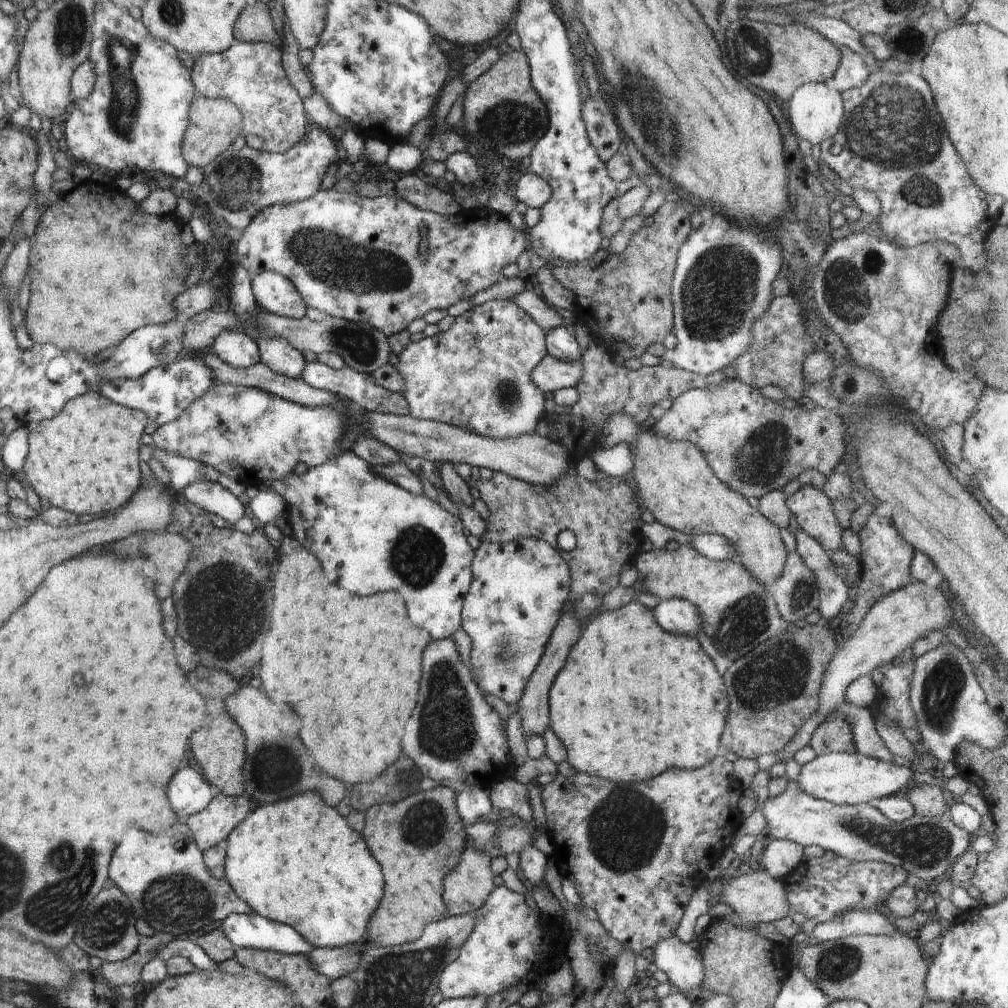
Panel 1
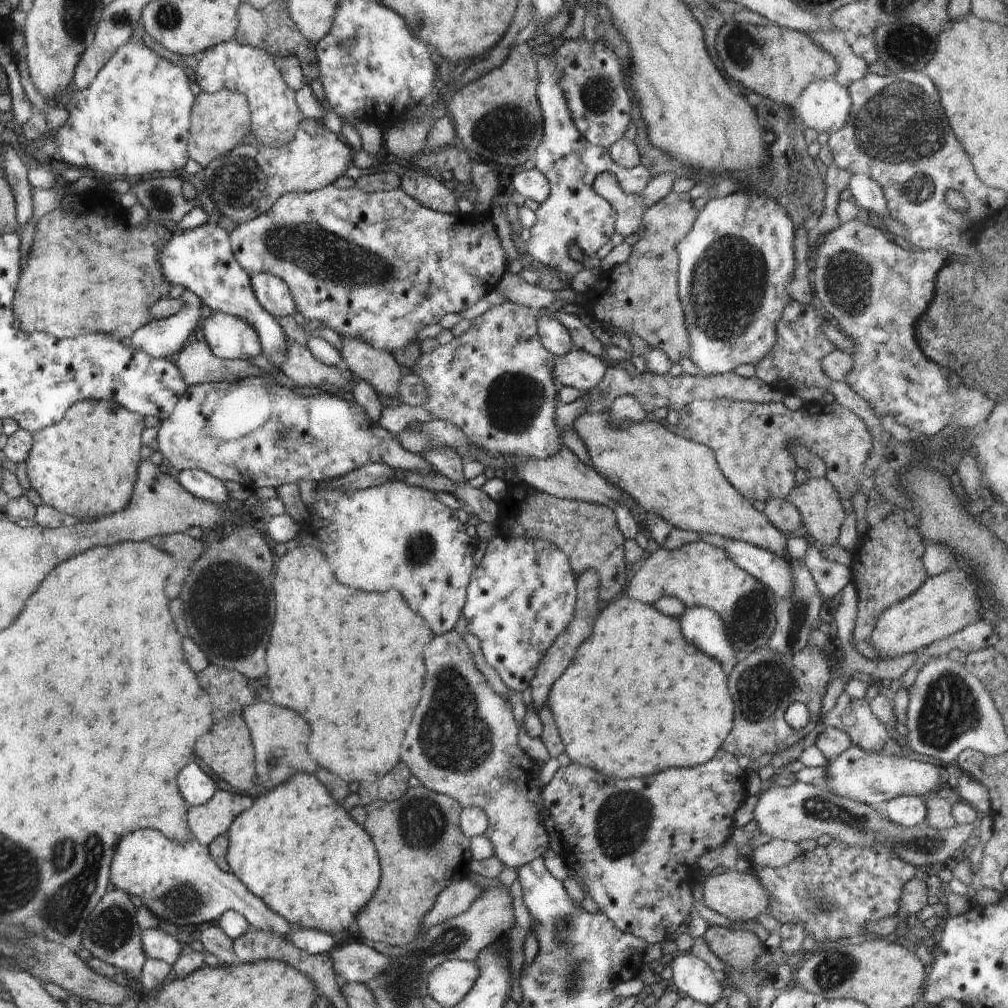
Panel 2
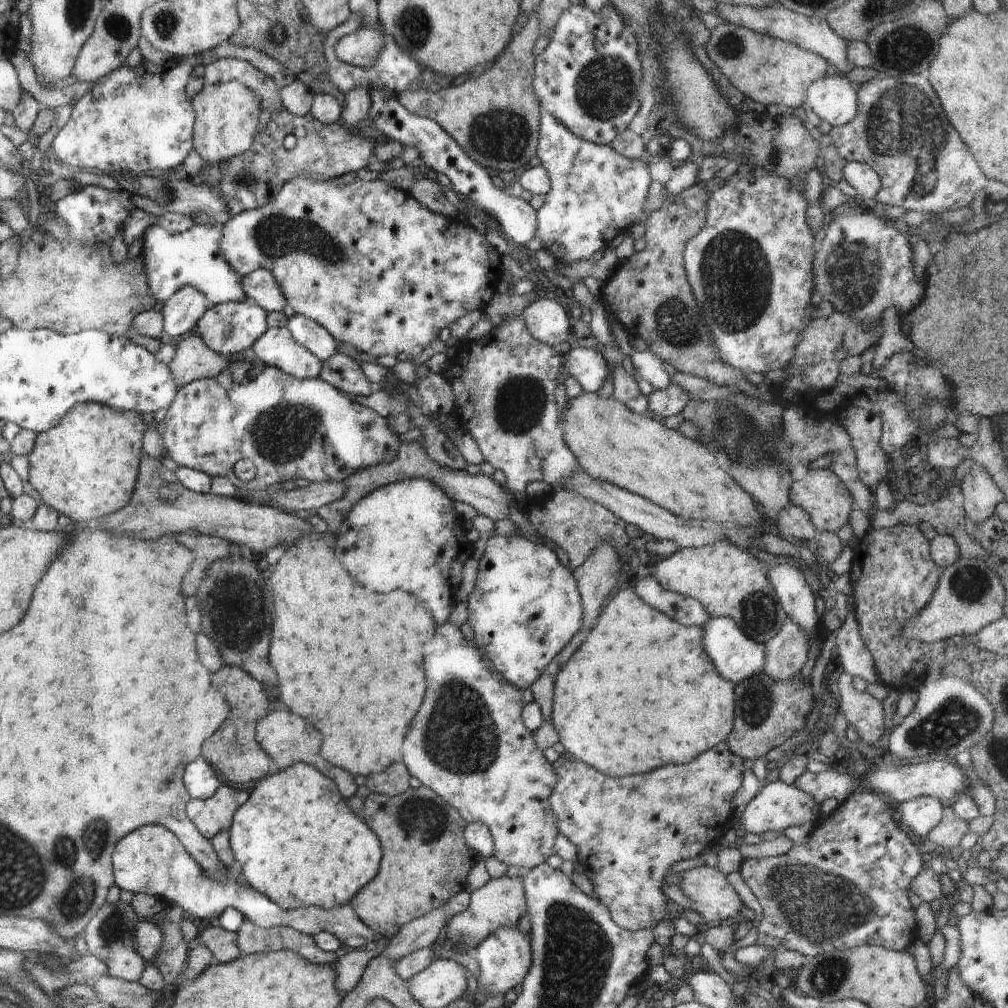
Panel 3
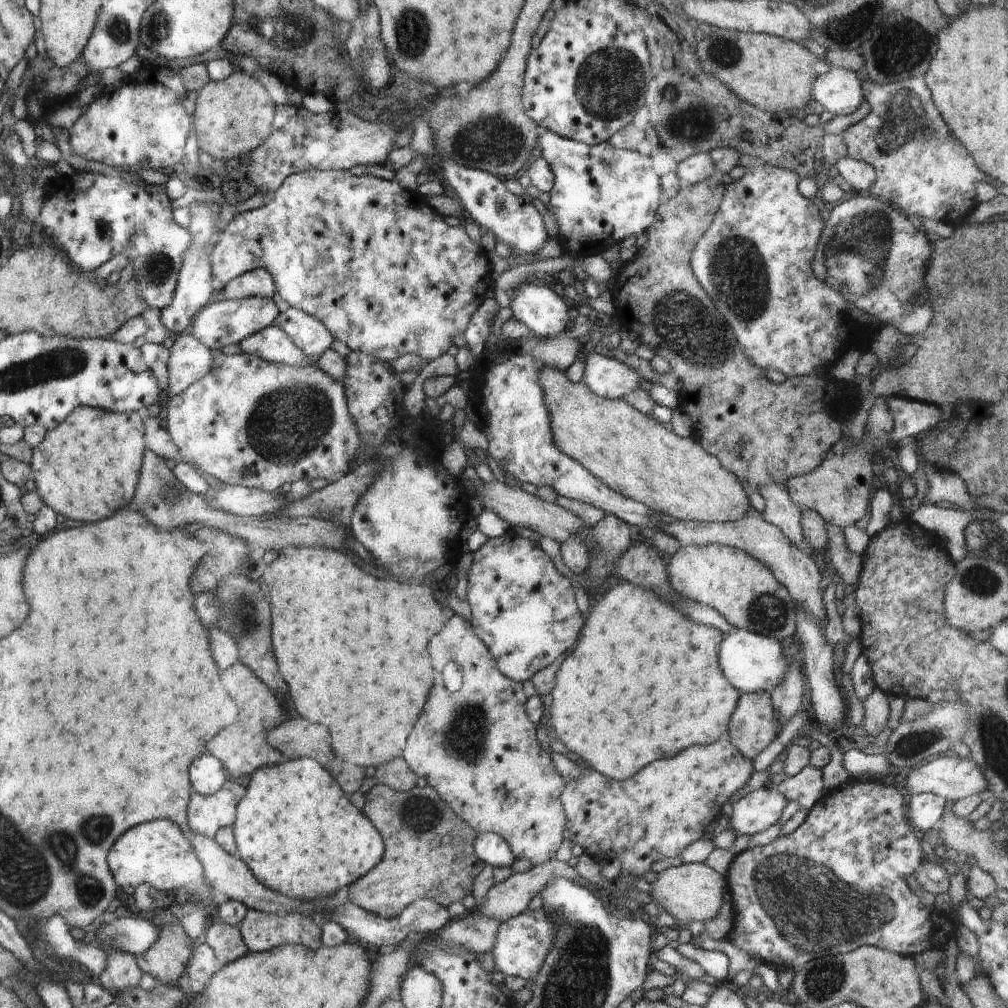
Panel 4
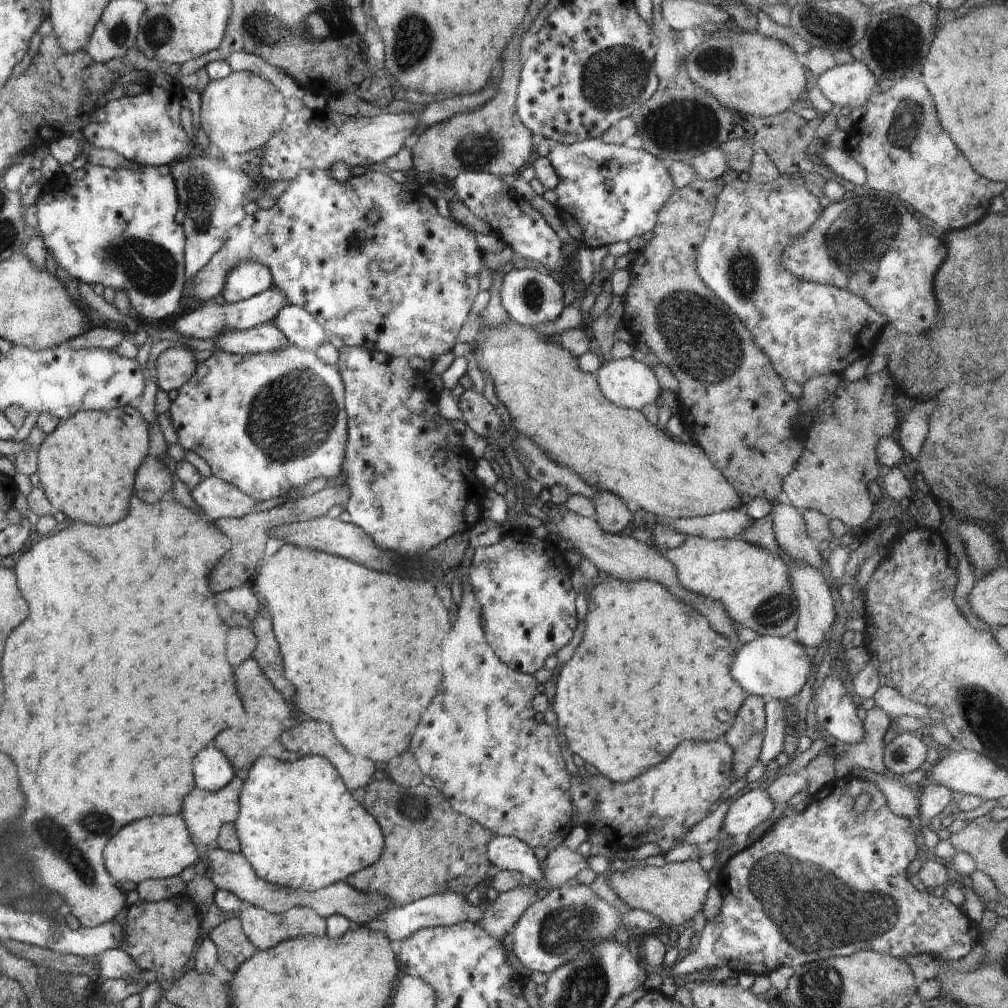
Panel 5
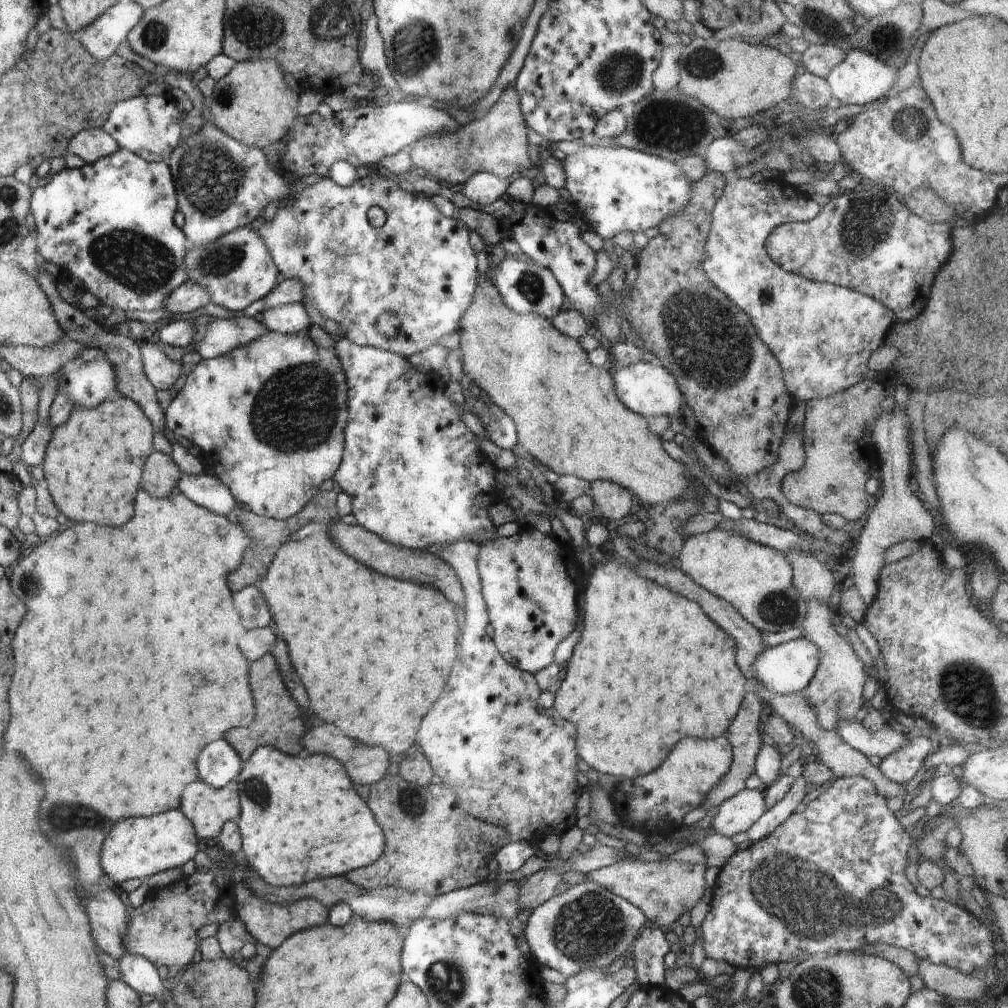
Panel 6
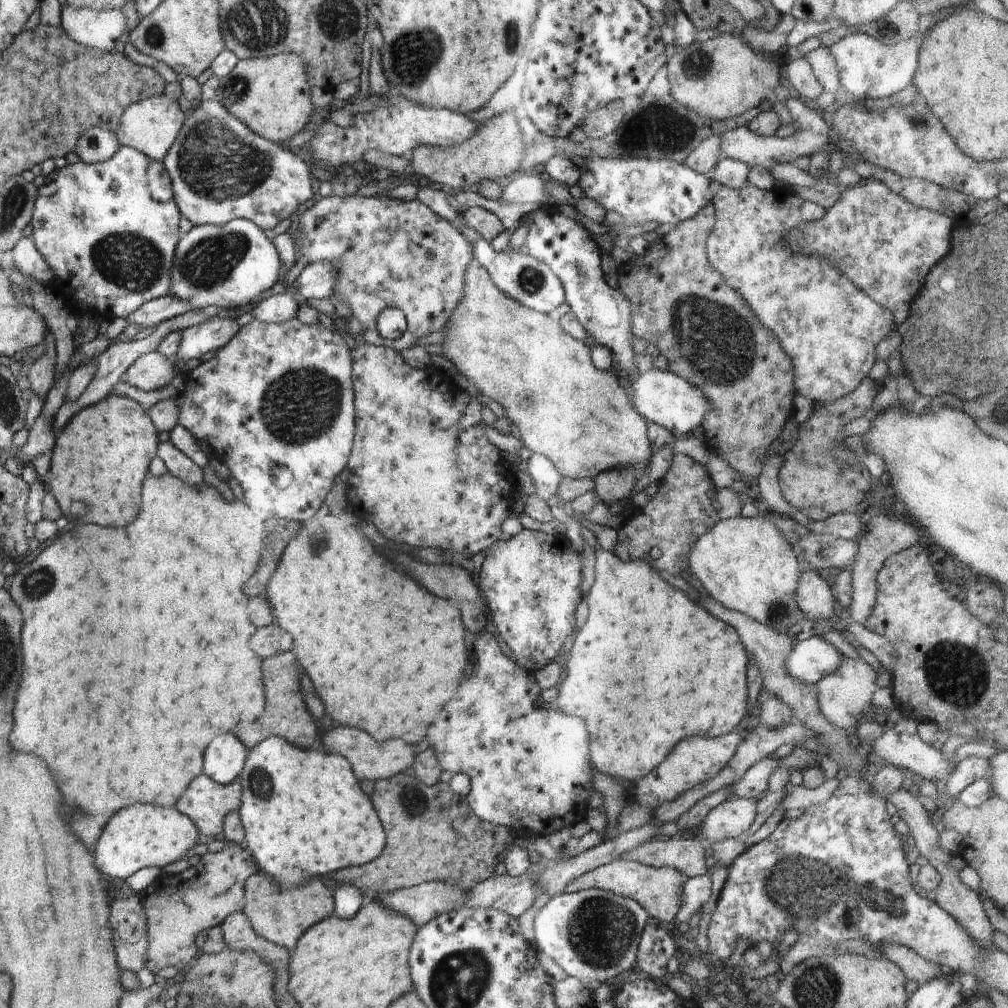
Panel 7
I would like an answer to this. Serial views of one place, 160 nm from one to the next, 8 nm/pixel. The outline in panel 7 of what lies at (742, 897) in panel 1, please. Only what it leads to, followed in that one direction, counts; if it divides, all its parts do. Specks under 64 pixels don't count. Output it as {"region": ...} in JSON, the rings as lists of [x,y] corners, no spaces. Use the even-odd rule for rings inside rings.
{"region":[[[616,859],[571,880],[564,892],[573,893],[582,889],[604,889],[634,899],[642,905],[642,908],[652,918],[657,918],[660,922],[672,922],[681,907],[685,880],[685,876],[672,867],[656,868],[636,861]]]}

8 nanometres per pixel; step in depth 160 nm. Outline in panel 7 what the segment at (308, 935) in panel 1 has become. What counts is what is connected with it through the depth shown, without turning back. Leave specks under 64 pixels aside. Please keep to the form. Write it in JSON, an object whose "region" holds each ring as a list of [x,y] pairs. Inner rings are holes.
{"region":[[[271,736],[265,738],[252,748],[252,750],[248,751],[244,770],[242,770],[238,780],[241,782],[243,788],[242,805],[238,810],[241,821],[245,826],[245,840],[242,845],[246,846],[253,854],[254,860],[258,862],[258,866],[262,868],[260,871],[268,874],[268,876],[274,881],[279,882],[279,884],[300,885],[310,880],[312,876],[324,876],[324,874],[328,874],[328,872],[332,872],[334,875],[340,869],[366,864],[378,858],[378,854],[380,854],[382,850],[384,850],[384,846],[386,846],[386,844],[384,844],[384,830],[382,830],[382,824],[380,824],[380,820],[378,820],[378,814],[376,814],[376,810],[374,810],[370,798],[362,791],[360,781],[353,773],[349,760],[346,760],[343,756],[326,754],[326,752],[320,752],[320,750],[301,749],[294,746],[292,743],[288,743],[287,740],[281,736]]]}

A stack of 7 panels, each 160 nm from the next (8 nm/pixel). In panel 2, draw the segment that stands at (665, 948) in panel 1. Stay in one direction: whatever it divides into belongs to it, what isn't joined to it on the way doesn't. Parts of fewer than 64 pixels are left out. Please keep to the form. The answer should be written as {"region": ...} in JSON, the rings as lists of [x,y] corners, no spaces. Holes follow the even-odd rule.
{"region":[[[677,953],[667,960],[673,970],[673,977],[682,996],[690,997],[705,1005],[714,1005],[727,992],[720,984],[719,974],[708,964],[693,955]]]}

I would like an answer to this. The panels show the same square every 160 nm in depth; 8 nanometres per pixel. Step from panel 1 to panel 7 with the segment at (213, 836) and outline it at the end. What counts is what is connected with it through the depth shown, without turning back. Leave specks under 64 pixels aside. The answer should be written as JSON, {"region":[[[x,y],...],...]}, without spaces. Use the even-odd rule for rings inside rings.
{"region":[[[202,774],[193,778],[176,807],[197,823],[202,836],[212,838],[224,832],[225,817],[241,808],[242,790],[239,780],[222,785]]]}

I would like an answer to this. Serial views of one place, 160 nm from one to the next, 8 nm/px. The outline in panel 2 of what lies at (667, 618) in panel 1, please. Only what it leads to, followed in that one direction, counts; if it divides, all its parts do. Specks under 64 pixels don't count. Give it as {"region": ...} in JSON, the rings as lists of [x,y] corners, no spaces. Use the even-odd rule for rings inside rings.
{"region":[[[689,607],[678,618],[686,640],[706,654],[712,654],[720,664],[736,658],[725,624],[719,614],[706,607]]]}

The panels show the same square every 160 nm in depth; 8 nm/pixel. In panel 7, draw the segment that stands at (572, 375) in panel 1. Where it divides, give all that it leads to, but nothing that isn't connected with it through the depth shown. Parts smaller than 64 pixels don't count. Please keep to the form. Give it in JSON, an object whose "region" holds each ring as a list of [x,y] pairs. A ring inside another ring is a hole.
{"region":[[[654,368],[641,375],[633,374],[628,394],[634,408],[648,422],[652,421],[663,426],[677,437],[694,432],[711,409],[709,400],[698,387],[670,370],[662,371]]]}

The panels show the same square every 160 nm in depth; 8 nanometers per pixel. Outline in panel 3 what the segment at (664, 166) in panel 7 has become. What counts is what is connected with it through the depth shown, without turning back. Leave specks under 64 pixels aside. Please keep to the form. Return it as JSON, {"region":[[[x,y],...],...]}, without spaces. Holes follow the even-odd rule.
{"region":[[[542,109],[539,126],[537,155],[548,173],[551,189],[544,205],[537,210],[537,231],[544,248],[554,256],[556,265],[578,263],[590,259],[596,250],[614,245],[625,231],[636,223],[644,222],[645,202],[651,183],[648,166],[639,159],[622,156],[611,146],[590,143],[574,136],[557,118]]]}

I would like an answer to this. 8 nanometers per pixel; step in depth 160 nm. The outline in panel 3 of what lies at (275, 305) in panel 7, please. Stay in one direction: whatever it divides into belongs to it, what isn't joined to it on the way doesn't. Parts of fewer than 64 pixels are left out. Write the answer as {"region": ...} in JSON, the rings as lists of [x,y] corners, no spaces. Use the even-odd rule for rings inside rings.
{"region":[[[294,313],[285,327],[291,332],[294,341],[322,362],[337,352],[335,338],[323,326],[303,314]]]}

